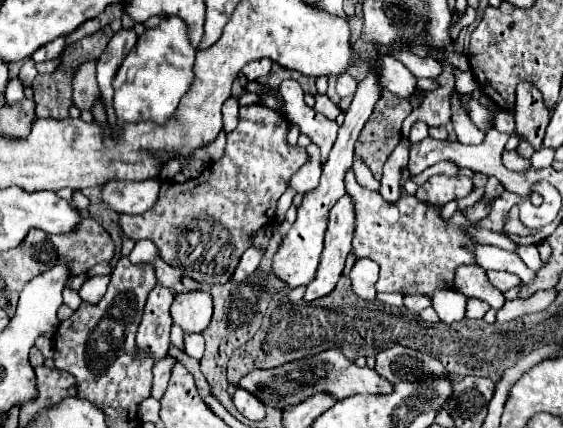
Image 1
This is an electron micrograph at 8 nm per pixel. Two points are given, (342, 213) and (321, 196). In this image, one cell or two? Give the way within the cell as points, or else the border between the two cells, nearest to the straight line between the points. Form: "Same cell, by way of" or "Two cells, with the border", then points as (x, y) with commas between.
Two cells, with the border (307, 285), (316, 276), (317, 266), (320, 264), (329, 214), (334, 205), (345, 196)

